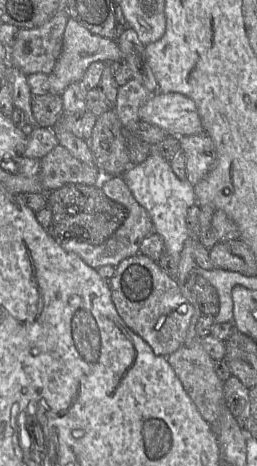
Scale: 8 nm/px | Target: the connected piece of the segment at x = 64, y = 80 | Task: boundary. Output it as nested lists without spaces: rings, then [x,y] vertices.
[[[68,19],[61,54],[50,74],[48,74],[49,92],[61,95],[72,83],[80,82],[93,62],[112,63],[122,60],[116,39],[108,39],[91,33],[74,19]]]

